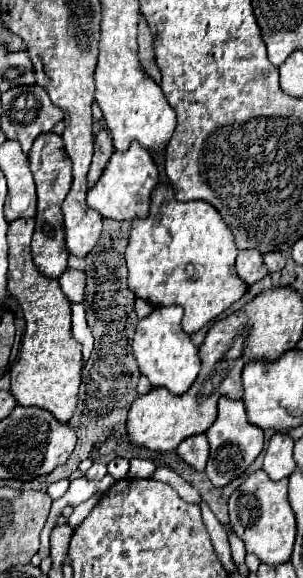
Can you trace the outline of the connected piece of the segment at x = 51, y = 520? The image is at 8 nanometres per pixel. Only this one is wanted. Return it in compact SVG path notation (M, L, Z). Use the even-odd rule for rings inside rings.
M107 474L101 482L93 482L93 480L87 480L87 478L83 478L83 476L77 476L77 478L71 480L67 492L65 492L59 500L53 502L53 508L51 508L49 518L47 518L47 522L45 522L45 528L43 528L43 532L41 532L41 548L39 548L39 556L41 556L41 558L47 558L47 556L49 556L49 534L51 534L51 530L55 528L55 520L57 520L57 516L61 514L61 510L68 505L73 508L77 507L77 504L89 500L95 492L107 490L113 482L115 482L115 478L109 476L109 474Z

